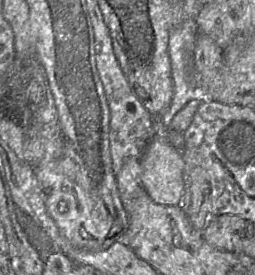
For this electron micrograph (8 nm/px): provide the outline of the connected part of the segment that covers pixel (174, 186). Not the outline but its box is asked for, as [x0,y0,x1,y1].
[141,136,185,205]

